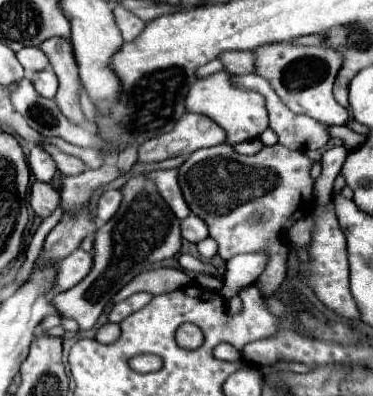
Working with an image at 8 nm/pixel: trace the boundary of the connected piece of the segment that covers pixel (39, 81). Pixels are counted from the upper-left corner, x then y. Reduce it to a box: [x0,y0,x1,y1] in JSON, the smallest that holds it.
[31,70,57,98]

